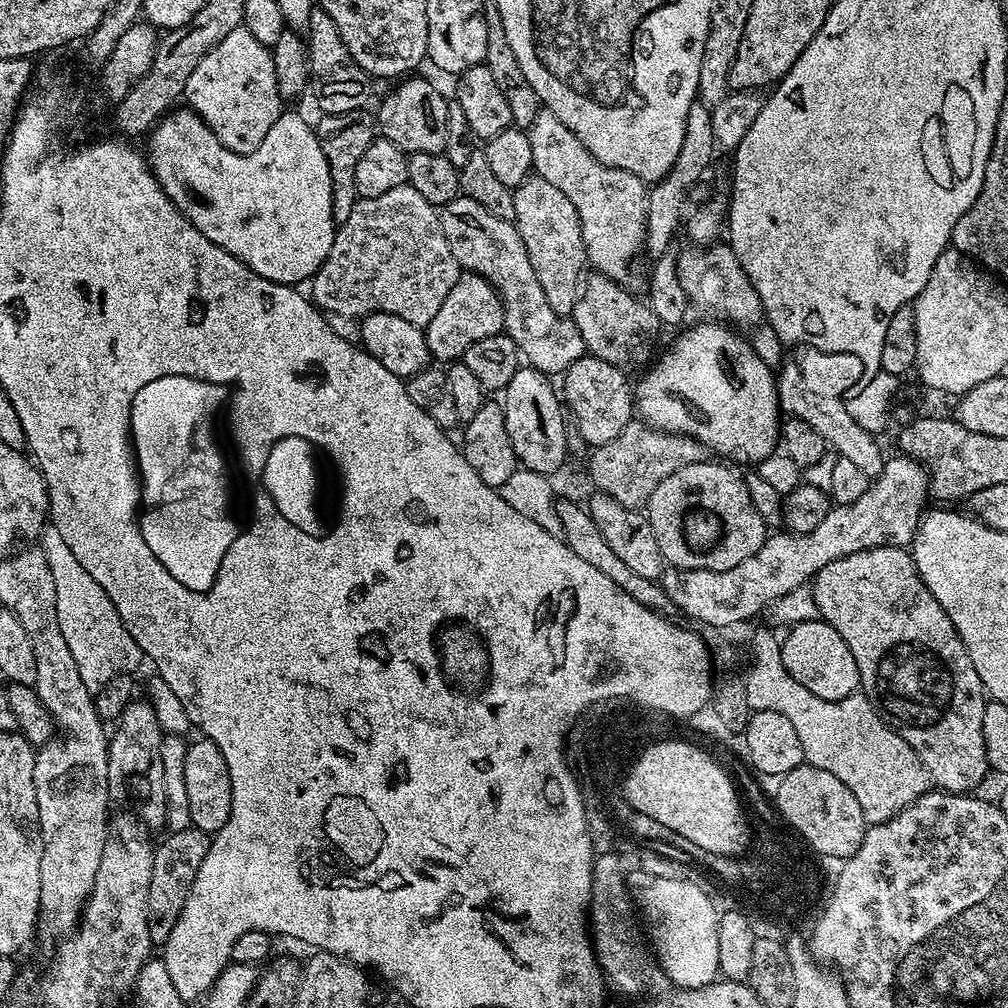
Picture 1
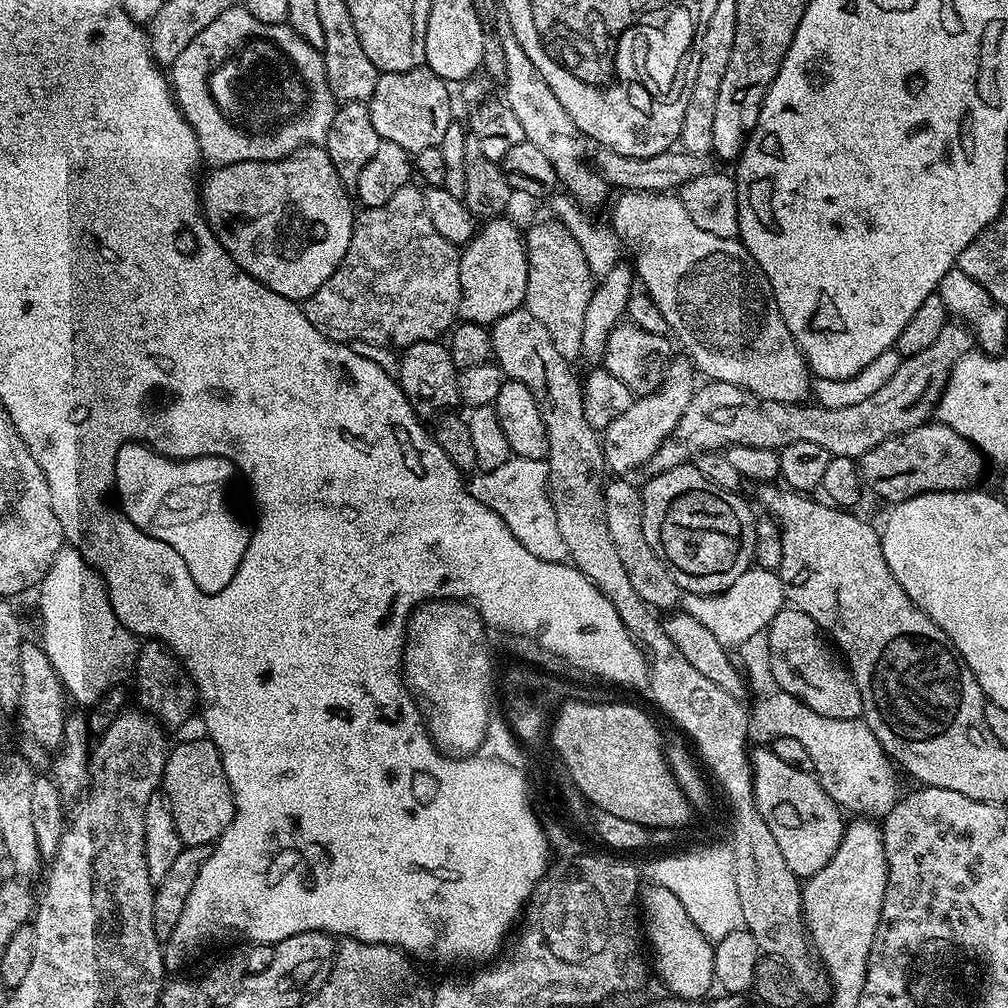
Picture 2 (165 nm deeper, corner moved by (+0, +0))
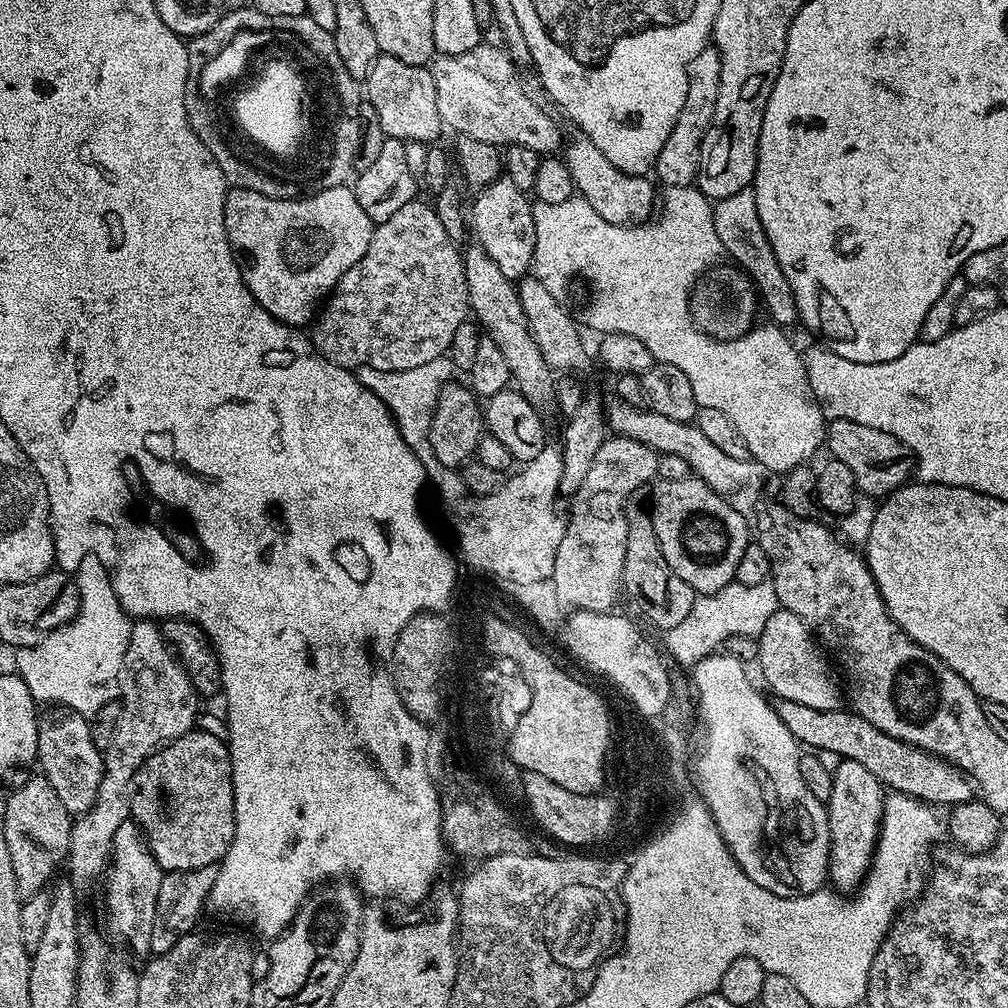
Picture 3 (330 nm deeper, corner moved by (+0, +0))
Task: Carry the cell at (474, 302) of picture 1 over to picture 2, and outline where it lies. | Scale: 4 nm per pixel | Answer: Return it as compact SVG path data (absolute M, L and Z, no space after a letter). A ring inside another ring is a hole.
M508 218L487 221L476 235L463 245L460 252L460 311L461 321L470 324L491 326L498 318L518 310L526 298L528 281L528 251L524 249L524 237L521 229L516 229Z

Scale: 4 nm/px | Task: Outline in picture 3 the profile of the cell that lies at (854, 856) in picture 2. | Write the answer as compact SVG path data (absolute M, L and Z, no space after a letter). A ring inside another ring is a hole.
M840 760L832 769L832 789L826 801L828 810L828 880L833 889L852 894L868 878L868 868L880 841L880 820L884 817L886 789L859 762Z

